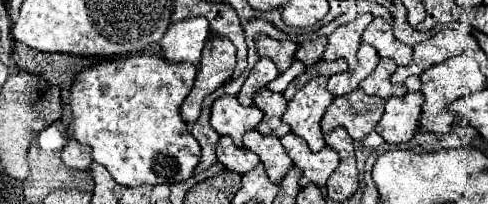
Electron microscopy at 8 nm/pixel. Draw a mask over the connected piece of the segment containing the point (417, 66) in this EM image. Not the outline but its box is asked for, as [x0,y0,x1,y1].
[391,30,463,82]

